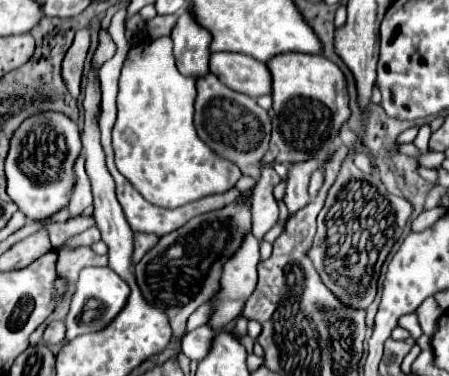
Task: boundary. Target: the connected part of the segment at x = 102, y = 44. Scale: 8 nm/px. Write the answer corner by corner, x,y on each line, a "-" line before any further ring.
101,29
101,33
99,33
99,47
95,51
95,67
101,67
113,55
115,55
115,43
113,43
111,35
105,29

